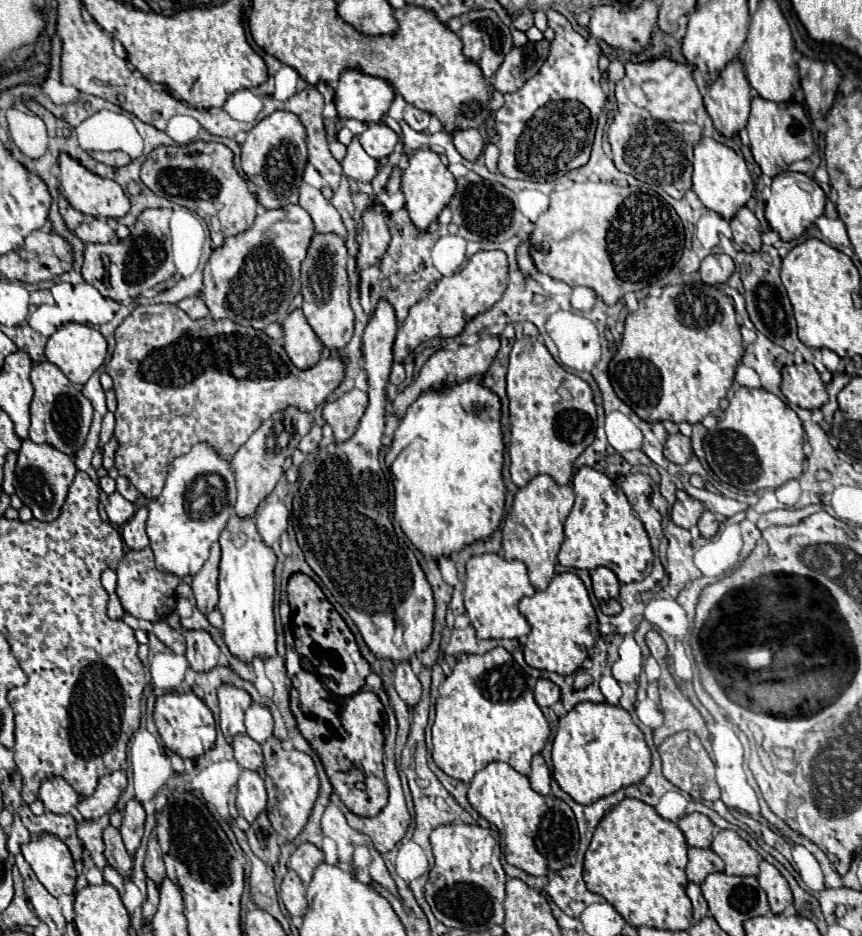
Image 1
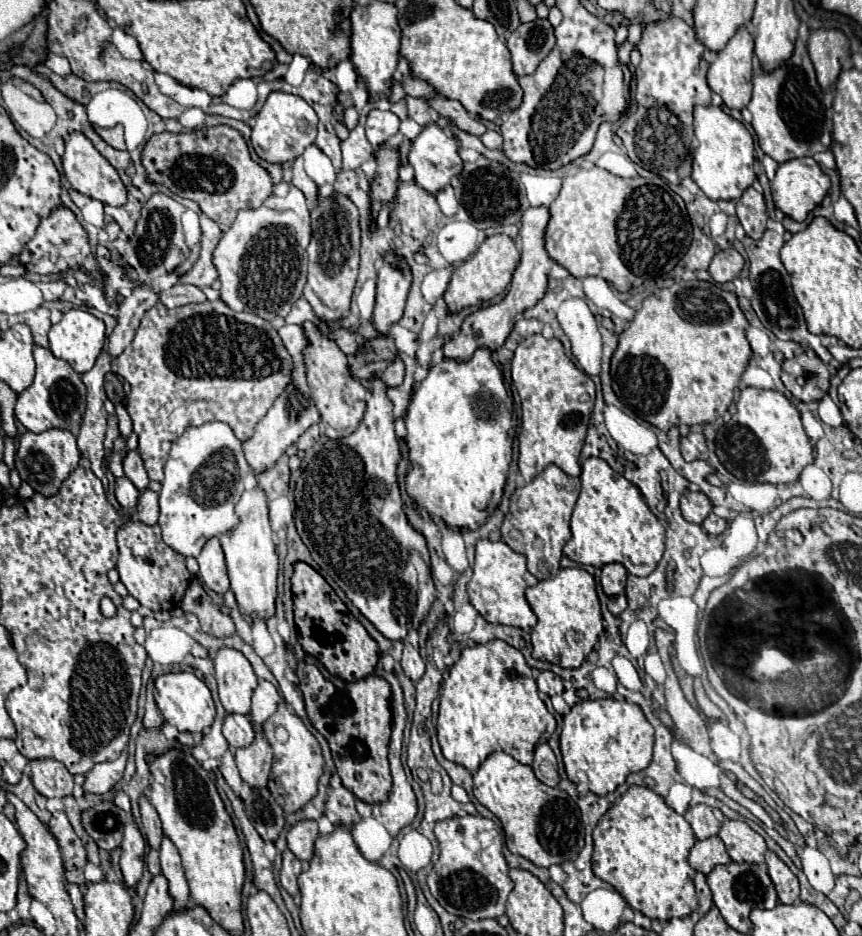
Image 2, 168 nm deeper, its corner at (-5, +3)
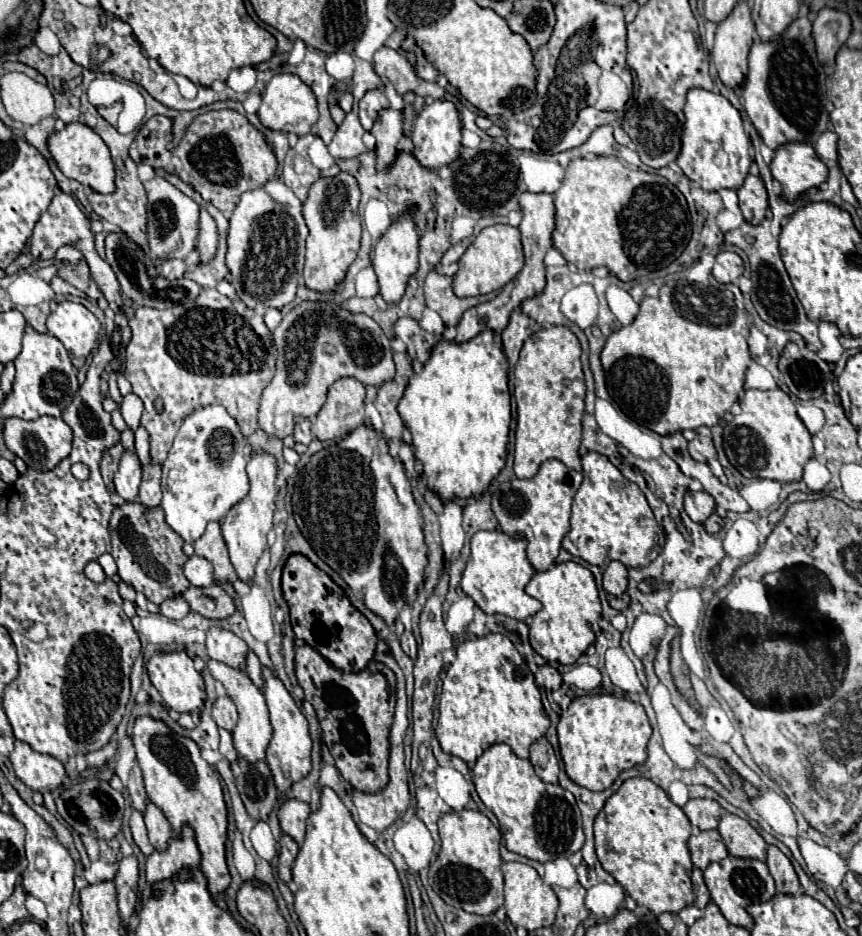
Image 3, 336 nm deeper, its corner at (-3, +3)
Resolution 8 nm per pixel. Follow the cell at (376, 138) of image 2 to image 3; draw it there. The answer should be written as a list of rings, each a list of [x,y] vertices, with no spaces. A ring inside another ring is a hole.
[[[382,90],[366,92],[366,96],[360,100],[360,122],[362,122],[366,132],[372,130],[372,126],[376,122],[376,116],[388,106],[390,106],[390,102],[388,102],[388,98],[384,96]]]

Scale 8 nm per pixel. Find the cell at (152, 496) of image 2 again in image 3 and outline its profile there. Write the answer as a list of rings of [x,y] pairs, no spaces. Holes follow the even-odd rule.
[[[144,466],[142,474],[142,484],[140,484],[140,496],[138,502],[144,508],[158,508],[162,500],[162,490],[160,490],[160,466]]]

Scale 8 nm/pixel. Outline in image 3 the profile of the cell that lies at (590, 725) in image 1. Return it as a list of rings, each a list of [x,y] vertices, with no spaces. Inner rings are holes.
[[[586,694],[574,698],[560,714],[558,742],[564,770],[572,782],[588,790],[606,790],[626,768],[642,764],[648,758],[646,746],[652,736],[642,704],[614,694]]]

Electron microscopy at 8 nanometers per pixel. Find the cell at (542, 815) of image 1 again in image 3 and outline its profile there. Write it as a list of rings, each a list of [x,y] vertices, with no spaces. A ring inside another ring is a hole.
[[[494,744],[478,760],[472,770],[472,782],[484,806],[494,812],[502,838],[510,852],[548,862],[560,856],[568,858],[584,846],[580,810],[574,796],[558,784],[544,784],[528,760],[520,760],[510,746]]]

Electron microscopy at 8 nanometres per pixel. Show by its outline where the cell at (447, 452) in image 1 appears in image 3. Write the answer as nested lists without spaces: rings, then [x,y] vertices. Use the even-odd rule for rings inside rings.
[[[490,330],[480,332],[476,338],[456,344],[440,340],[424,370],[414,374],[398,404],[398,412],[412,434],[412,448],[422,462],[422,476],[430,492],[440,496],[442,502],[478,498],[490,482],[500,474],[508,456],[508,430],[510,430],[510,394],[508,394],[508,362],[502,348],[494,346]]]

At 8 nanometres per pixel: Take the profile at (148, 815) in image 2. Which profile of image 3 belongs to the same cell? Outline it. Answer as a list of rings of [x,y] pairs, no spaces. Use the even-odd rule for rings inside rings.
[[[134,766],[130,770],[130,778],[126,782],[126,788],[130,792],[130,800],[132,800],[132,808],[138,810],[138,812],[146,812],[146,804],[148,804],[148,796],[146,796],[146,790],[144,790],[144,782],[142,782],[142,774],[140,774],[140,768]]]

